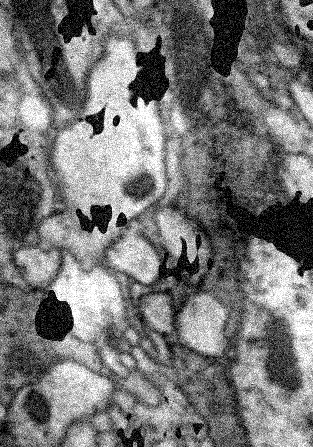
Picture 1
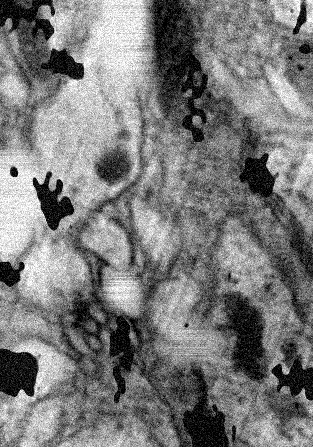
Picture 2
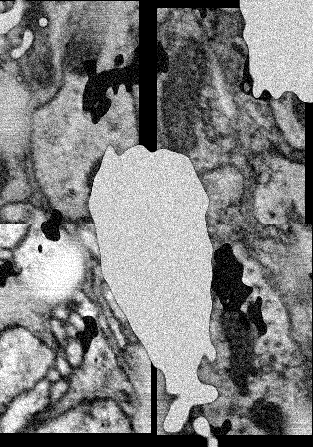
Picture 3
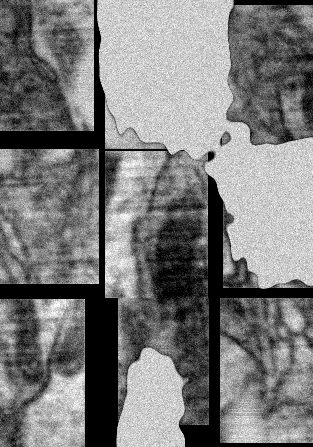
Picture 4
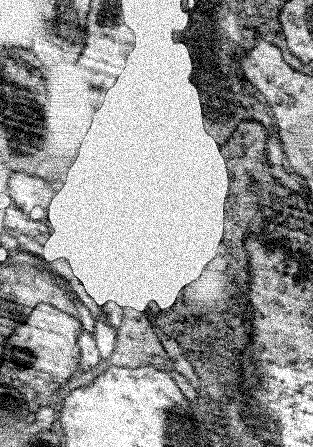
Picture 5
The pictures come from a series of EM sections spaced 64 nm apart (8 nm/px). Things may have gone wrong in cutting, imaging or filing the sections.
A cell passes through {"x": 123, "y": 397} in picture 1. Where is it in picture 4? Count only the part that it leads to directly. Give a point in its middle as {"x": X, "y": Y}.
{"x": 282, "y": 352}

